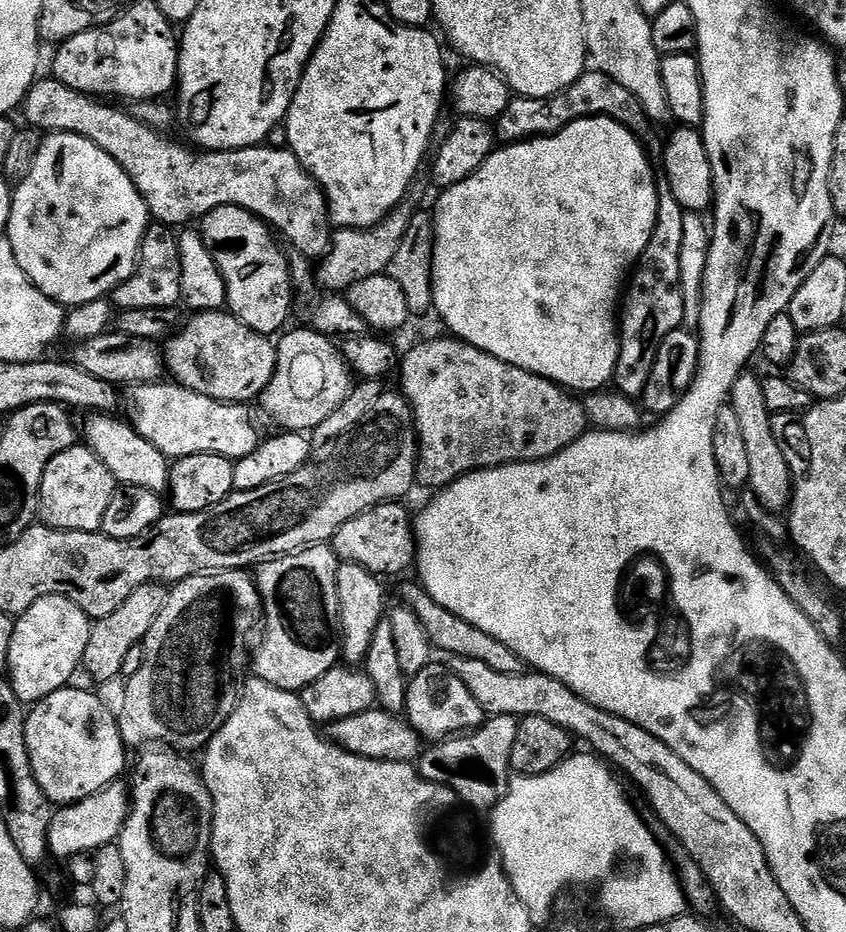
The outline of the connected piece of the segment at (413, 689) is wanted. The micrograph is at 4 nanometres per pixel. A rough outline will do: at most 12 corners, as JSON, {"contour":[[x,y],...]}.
{"contour":[[439,662],[408,680],[406,719],[428,742],[480,727],[482,706]]}

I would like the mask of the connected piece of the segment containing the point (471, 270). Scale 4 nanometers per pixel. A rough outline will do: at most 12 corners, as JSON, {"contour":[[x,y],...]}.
{"contour":[[586,116],[439,193],[453,337],[576,394],[616,375],[658,218]]}

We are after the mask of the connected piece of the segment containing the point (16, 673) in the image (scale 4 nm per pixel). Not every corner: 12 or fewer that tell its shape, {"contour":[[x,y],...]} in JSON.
{"contour":[[38,598],[15,621],[6,676],[31,706],[73,683],[93,621]]}

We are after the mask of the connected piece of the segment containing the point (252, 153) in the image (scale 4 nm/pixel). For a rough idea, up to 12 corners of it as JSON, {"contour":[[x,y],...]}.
{"contour":[[37,79],[22,113],[78,134],[155,223],[254,213],[322,258],[334,225],[291,148],[179,148],[112,102]]}

